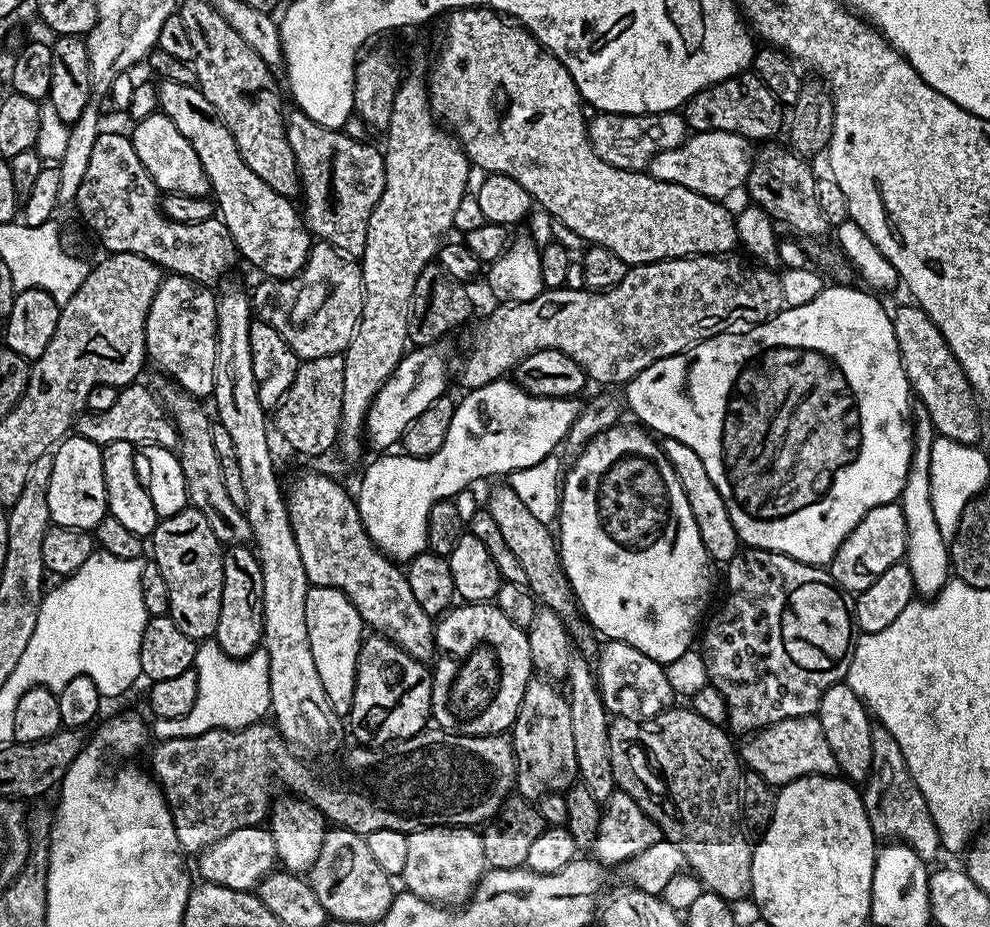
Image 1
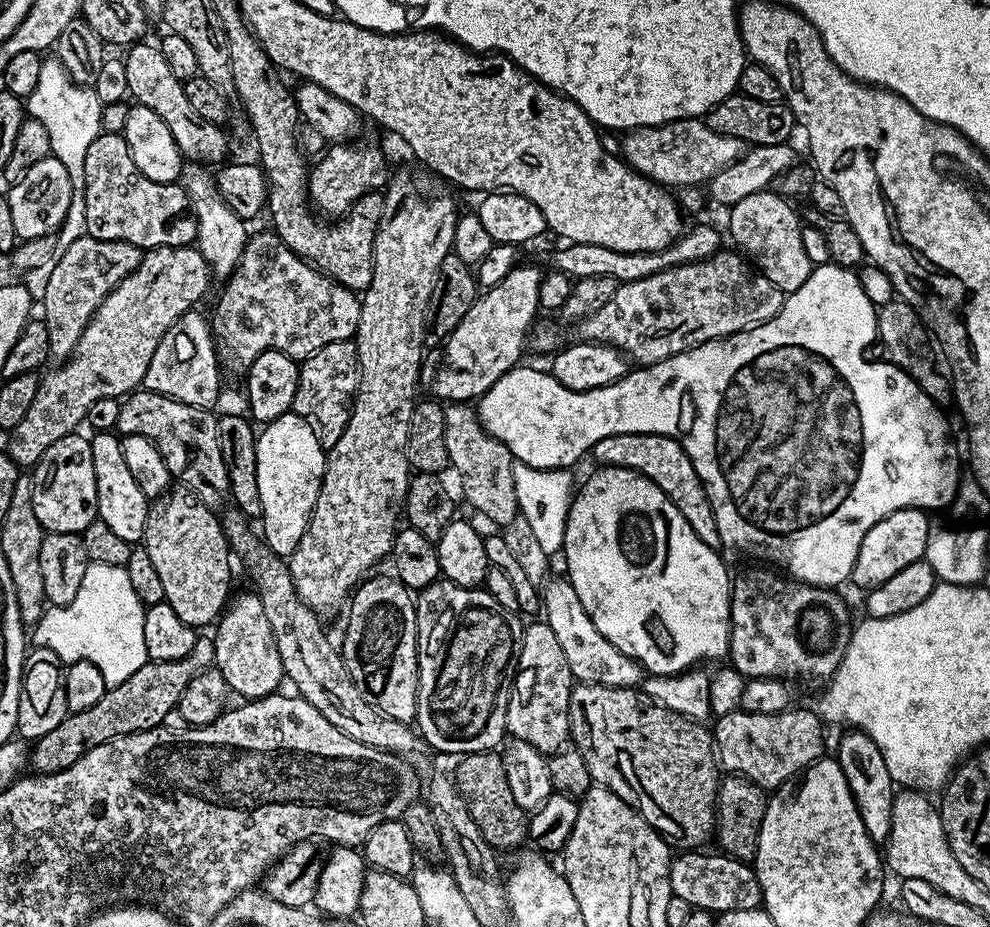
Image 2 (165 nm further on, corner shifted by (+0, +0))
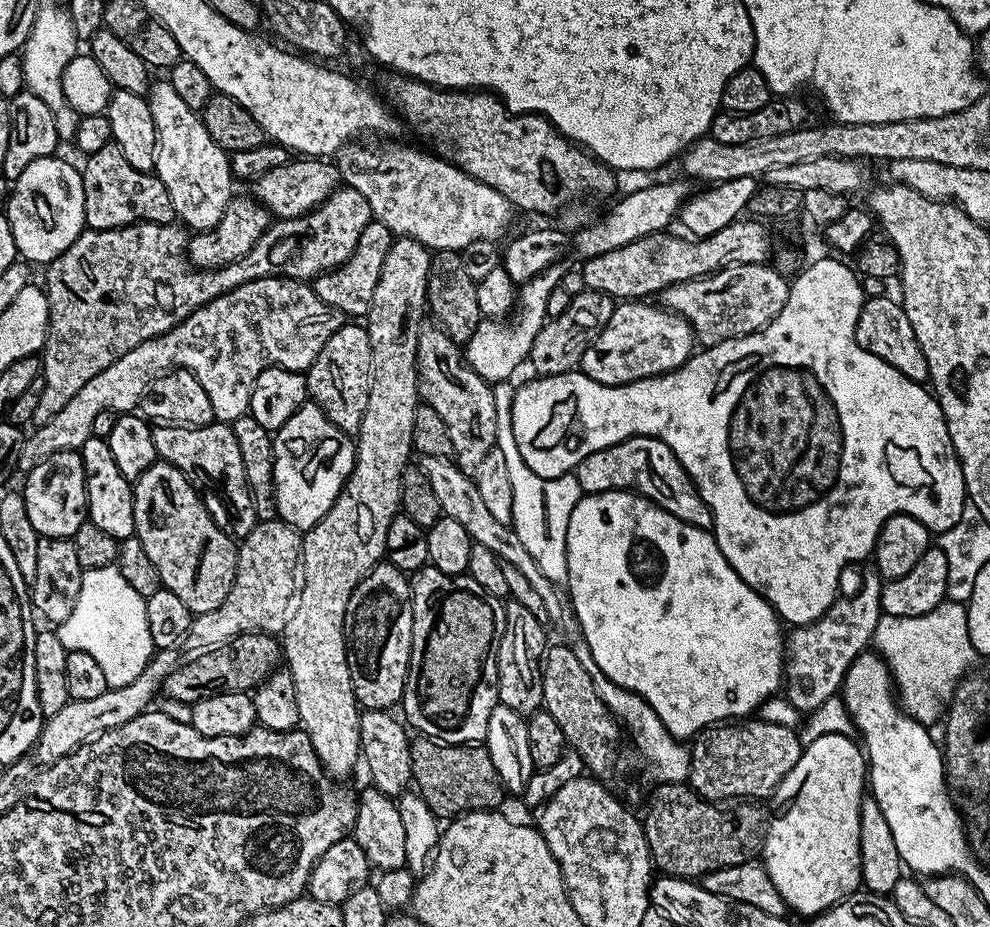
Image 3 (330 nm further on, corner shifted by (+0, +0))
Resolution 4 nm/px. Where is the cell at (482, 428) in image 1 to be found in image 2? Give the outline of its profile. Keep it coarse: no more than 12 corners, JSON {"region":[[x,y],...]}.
{"region":[[818,264],[780,313],[610,386],[512,368],[521,464],[670,436],[726,549],[802,584],[962,483],[938,405],[871,364]]}

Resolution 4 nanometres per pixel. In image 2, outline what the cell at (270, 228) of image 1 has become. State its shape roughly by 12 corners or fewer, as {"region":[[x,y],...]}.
{"region":[[155,43],[123,53],[127,95],[170,126],[181,156],[219,165],[225,129],[186,98]]}

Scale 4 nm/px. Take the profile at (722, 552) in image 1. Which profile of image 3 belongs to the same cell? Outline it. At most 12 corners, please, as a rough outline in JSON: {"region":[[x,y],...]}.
{"region":[[657,436],[586,454],[581,493],[631,490],[690,526],[710,506]]}

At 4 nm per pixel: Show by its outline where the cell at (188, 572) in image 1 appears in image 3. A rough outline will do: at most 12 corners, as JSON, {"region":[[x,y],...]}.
{"region":[[173,464],[134,482],[135,535],[193,614],[222,606],[237,545]]}

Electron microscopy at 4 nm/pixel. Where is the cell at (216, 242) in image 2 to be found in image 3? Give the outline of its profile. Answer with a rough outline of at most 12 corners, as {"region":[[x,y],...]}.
{"region":[[167,79],[146,96],[154,175],[177,217],[213,228],[234,199],[229,153]]}

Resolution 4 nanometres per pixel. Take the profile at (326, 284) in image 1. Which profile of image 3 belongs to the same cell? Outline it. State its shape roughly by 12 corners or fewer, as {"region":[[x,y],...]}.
{"region":[[254,278],[94,374],[24,437],[18,469],[74,452],[185,368],[212,415],[258,374],[304,372],[342,314],[311,283]]}

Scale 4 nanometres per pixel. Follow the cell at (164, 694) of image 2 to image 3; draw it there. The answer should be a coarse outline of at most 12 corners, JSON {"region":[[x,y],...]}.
{"region":[[247,632],[185,659],[163,695],[191,706],[251,693],[282,664],[275,635]]}

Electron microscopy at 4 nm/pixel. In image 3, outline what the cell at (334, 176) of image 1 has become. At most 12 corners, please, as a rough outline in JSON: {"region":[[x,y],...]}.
{"region":[[373,218],[348,261],[311,281],[345,317],[364,318],[394,233]]}

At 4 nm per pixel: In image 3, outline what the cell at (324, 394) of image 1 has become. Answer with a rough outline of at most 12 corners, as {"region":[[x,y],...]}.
{"region":[[341,323],[306,369],[311,403],[359,432],[372,385],[367,327]]}

